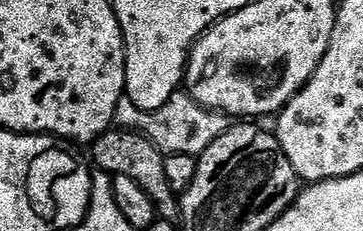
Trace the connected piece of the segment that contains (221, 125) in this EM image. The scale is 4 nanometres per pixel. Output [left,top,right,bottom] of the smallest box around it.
[114,92,231,154]

